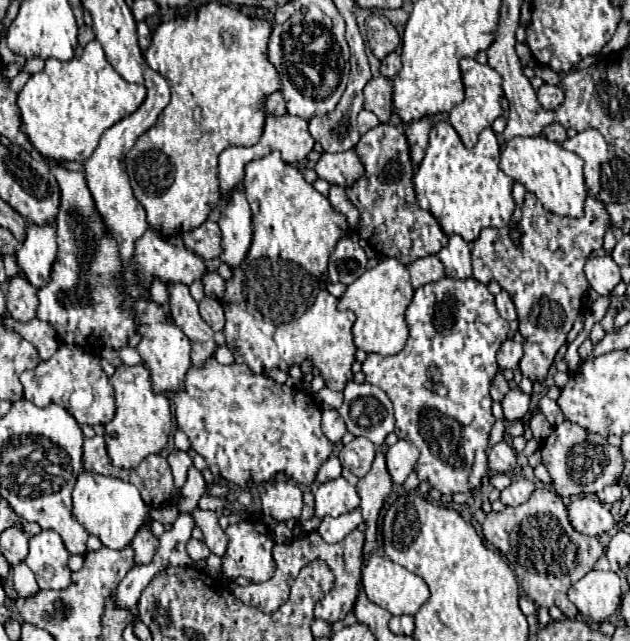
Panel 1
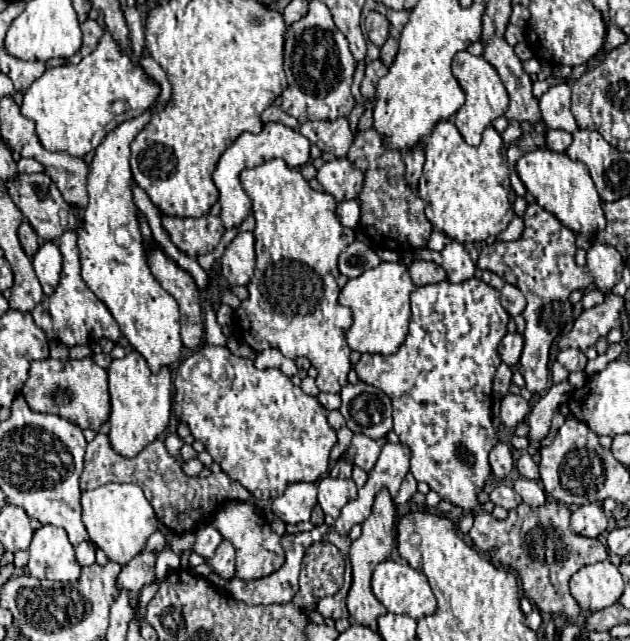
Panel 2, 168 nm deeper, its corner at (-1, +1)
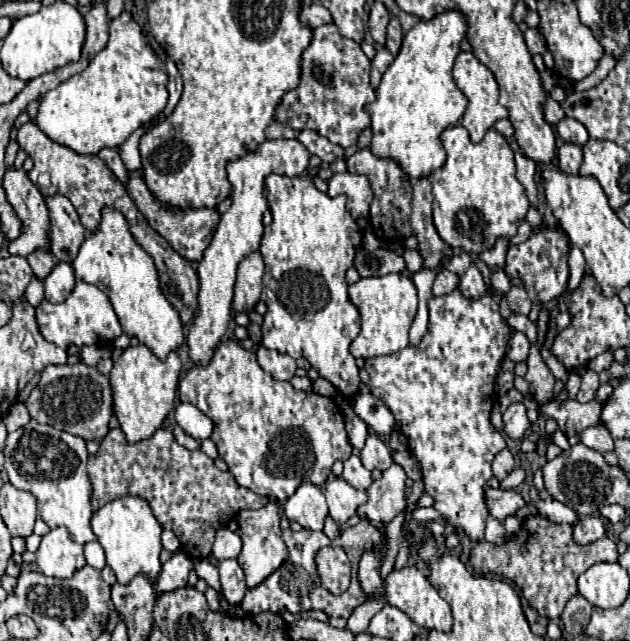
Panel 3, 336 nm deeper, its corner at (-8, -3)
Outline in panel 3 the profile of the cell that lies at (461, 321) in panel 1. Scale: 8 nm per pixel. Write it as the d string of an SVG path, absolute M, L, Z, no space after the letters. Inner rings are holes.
M459 290L445 296L433 296L427 302L429 326L423 340L417 346L407 346L391 358L377 356L365 362L369 372L369 390L373 396L383 398L387 408L393 412L399 430L407 436L409 450L417 458L427 494L435 498L435 508L455 528L465 532L471 540L483 538L485 518L489 514L485 504L485 486L493 478L491 462L497 452L507 444L503 436L493 428L489 414L498 401L495 400L495 378L505 358L507 342L513 328L499 314L501 296L487 290L481 298L465 298Z

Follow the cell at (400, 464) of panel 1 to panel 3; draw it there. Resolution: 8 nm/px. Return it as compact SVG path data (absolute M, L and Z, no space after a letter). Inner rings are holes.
M393 462L391 468L387 468L383 476L367 488L369 500L361 508L357 508L359 518L367 518L375 524L391 522L407 506L405 482L407 482L407 474L403 466Z

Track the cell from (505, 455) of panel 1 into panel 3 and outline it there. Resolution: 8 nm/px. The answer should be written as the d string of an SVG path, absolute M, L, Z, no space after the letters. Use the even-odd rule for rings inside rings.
M507 448L501 450L501 452L495 456L495 460L493 460L493 474L495 474L495 478L497 478L497 480L507 478L507 476L511 474L513 466L515 466L513 454L511 454Z

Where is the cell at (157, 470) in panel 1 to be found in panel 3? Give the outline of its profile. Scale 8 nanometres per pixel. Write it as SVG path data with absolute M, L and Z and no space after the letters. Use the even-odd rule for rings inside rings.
M119 428L109 430L109 434L101 440L97 454L89 458L87 470L93 486L93 510L117 496L141 496L149 502L159 524L177 534L181 550L193 560L207 558L211 554L215 532L227 526L237 512L245 508L263 508L269 502L269 498L241 488L231 472L215 468L213 460L201 450L191 452L179 446L171 430L165 428L159 428L149 440L139 444L127 444Z

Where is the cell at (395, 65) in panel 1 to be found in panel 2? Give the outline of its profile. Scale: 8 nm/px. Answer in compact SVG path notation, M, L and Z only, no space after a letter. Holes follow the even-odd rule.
M390 34L390 38L386 40L386 44L380 48L380 60L382 60L386 66L390 66L390 64L394 62L396 52L398 52L398 38L394 38L394 36Z

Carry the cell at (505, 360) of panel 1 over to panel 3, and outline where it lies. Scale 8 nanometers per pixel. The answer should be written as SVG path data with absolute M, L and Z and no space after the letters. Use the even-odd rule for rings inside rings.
M515 332L513 336L511 336L511 340L509 340L509 350L507 350L507 358L511 360L511 362L525 362L527 360L527 354L529 354L529 340L527 340L527 336L525 334L521 334L521 332Z

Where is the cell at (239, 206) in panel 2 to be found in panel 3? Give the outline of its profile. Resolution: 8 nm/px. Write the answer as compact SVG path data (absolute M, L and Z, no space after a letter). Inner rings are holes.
M265 140L257 146L255 152L249 152L247 156L233 160L227 164L227 176L233 186L231 192L231 208L221 216L221 222L217 226L217 232L213 236L211 246L205 250L203 260L199 262L197 274L201 282L199 290L199 316L193 320L189 334L187 334L187 346L191 360L205 364L205 360L211 360L215 346L219 344L221 336L225 334L229 326L229 314L231 314L231 302L233 302L233 286L235 286L235 274L237 264L259 248L261 232L263 232L263 212L269 209L267 198L263 192L263 178L271 172L285 174L285 176L299 176L309 166L309 150L297 140Z

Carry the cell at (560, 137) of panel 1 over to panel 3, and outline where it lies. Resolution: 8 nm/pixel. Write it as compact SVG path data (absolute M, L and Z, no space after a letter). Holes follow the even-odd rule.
M561 144L557 148L557 160L559 160L559 168L563 172L569 172L569 174L577 174L579 172L579 166L581 166L581 160L583 160L583 152L581 152L581 146L577 144Z

